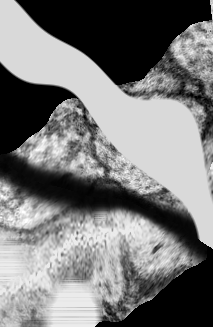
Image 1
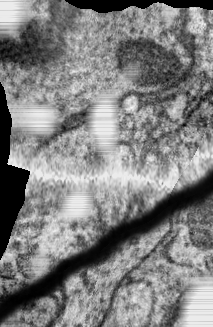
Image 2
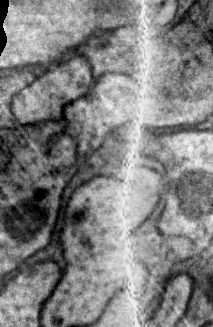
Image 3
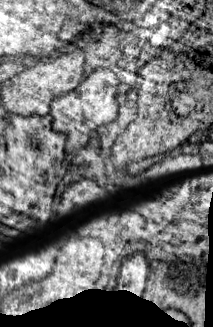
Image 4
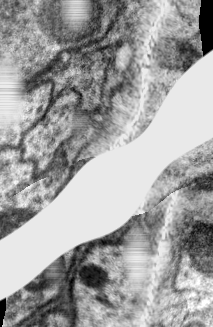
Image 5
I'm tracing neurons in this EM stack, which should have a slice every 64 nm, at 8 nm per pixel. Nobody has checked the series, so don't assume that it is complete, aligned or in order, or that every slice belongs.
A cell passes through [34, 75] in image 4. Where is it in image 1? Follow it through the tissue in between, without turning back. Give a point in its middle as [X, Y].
[141, 180]

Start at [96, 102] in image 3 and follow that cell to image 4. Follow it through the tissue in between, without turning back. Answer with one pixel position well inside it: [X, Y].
[95, 103]

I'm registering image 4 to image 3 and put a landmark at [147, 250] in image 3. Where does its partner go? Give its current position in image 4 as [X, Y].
[105, 227]

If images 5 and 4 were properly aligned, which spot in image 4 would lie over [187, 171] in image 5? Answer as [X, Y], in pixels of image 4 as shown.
[187, 119]

